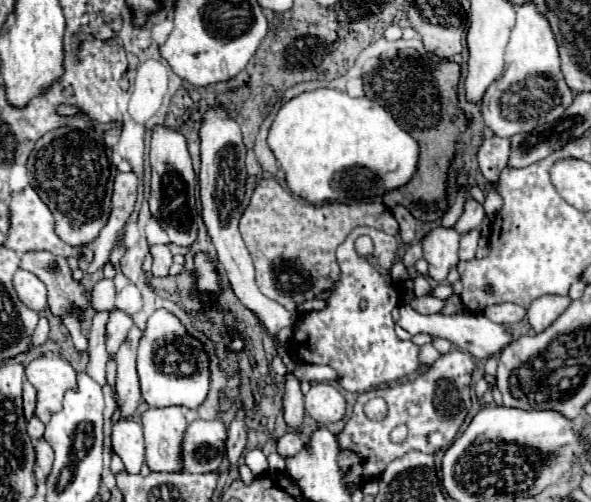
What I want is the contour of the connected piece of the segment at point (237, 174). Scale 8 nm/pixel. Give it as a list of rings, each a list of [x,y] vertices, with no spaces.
[[[214,107],[210,111],[204,113],[204,121],[202,121],[202,129],[200,129],[200,157],[202,157],[202,167],[200,167],[200,203],[202,203],[202,217],[208,229],[208,235],[216,247],[216,255],[218,255],[218,263],[222,265],[232,291],[236,293],[236,297],[250,309],[256,313],[256,317],[260,319],[260,323],[272,333],[276,335],[282,327],[294,325],[296,321],[296,313],[286,311],[280,303],[264,297],[260,293],[260,289],[254,283],[254,267],[252,267],[252,259],[250,253],[240,237],[238,231],[238,221],[242,217],[242,209],[240,203],[244,199],[244,185],[246,185],[246,149],[242,143],[242,133],[240,127],[234,119],[228,117],[228,113],[222,107]]]

